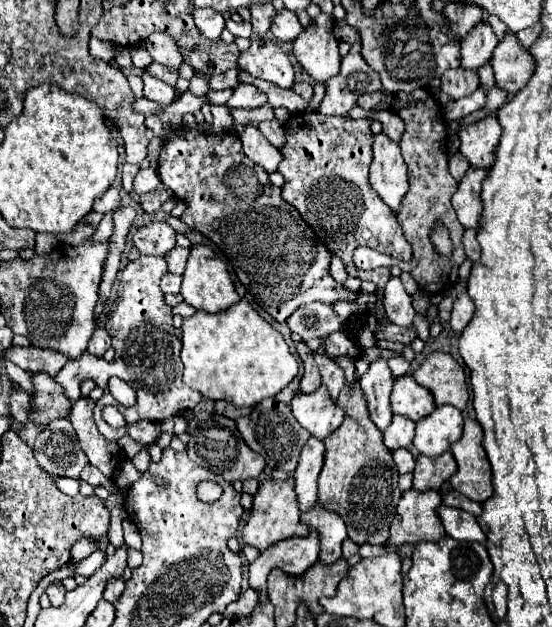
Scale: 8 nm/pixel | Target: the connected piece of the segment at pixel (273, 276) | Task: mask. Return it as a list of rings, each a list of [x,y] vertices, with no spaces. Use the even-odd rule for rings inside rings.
[[[180,128],[170,142],[162,146],[158,176],[160,180],[186,204],[180,220],[208,236],[228,258],[238,280],[246,286],[246,290],[254,296],[256,304],[266,310],[274,320],[286,322],[286,318],[302,304],[310,302],[356,302],[358,292],[344,288],[344,284],[336,282],[330,274],[330,250],[318,238],[318,234],[302,220],[296,208],[292,208],[284,198],[282,190],[272,186],[268,180],[268,172],[258,168],[258,164],[250,162],[242,150],[242,142],[232,132],[222,134],[200,134],[198,130]]]

